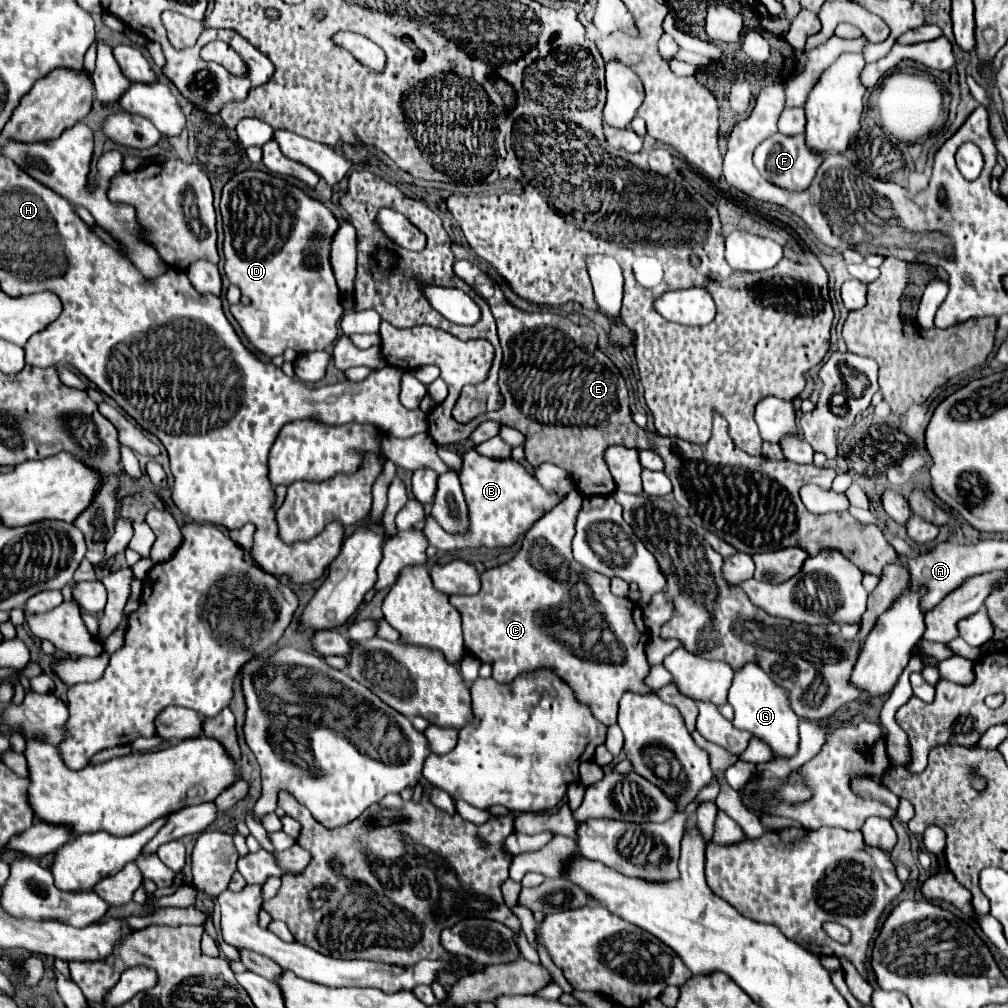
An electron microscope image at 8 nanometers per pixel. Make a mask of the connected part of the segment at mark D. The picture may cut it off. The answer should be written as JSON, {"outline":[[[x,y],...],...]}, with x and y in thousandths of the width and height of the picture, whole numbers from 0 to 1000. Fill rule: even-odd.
{"outline":[[[242,169],[224,181],[218,210],[222,218],[224,274],[248,296],[248,304],[239,300],[231,302],[228,310],[246,339],[266,355],[280,353],[286,345],[300,351],[323,347],[331,341],[339,313],[337,292],[347,294],[351,288],[351,224],[339,220],[335,226],[333,216],[321,202],[310,198],[298,187],[258,169]],[[239,304],[244,304],[244,310],[237,310]]]}

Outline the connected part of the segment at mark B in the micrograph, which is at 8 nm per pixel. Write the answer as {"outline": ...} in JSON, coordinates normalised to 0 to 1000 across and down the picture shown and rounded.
{"outline":[[[464,446],[458,450],[458,458],[456,478],[464,498],[464,526],[456,530],[444,530],[437,520],[433,520],[429,512],[423,512],[419,526],[425,540],[438,548],[458,544],[506,544],[530,522],[530,518],[534,518],[546,504],[558,498],[558,494],[554,494],[550,488],[538,484],[534,476],[510,454],[490,456]]]}

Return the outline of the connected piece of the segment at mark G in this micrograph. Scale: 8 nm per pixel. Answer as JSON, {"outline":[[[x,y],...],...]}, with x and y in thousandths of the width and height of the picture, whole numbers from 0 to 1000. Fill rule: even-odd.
{"outline":[[[742,659],[728,669],[722,698],[728,702],[728,722],[744,726],[748,732],[756,734],[768,748],[768,752],[786,752],[792,744],[792,710],[782,700],[780,688],[772,683],[762,669],[752,659]]]}

